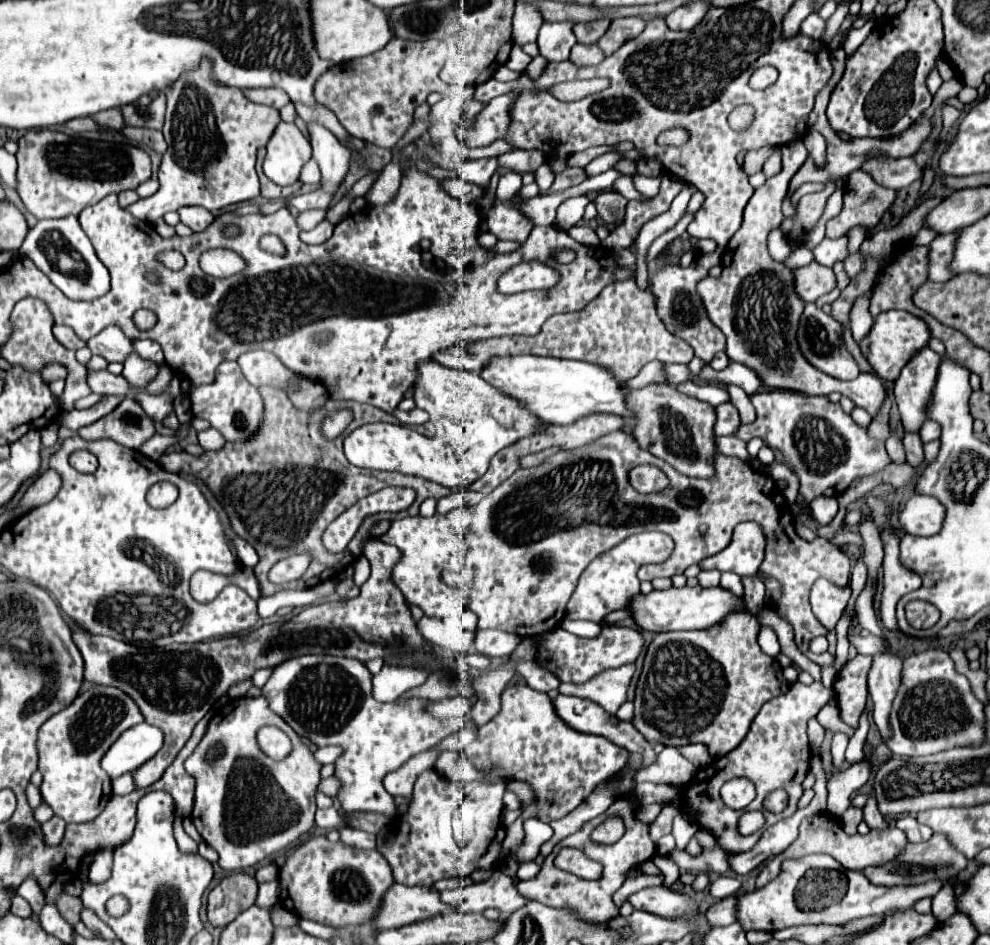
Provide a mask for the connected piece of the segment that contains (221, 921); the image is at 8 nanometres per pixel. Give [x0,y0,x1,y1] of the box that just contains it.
[208,873,258,927]

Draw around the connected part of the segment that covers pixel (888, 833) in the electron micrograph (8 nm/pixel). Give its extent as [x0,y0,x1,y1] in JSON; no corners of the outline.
[756,813,908,887]

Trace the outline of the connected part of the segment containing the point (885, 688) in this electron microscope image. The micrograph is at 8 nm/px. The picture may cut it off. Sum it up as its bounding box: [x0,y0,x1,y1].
[868,655,902,743]

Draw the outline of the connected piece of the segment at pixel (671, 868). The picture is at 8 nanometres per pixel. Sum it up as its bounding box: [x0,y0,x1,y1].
[654,855,678,887]

